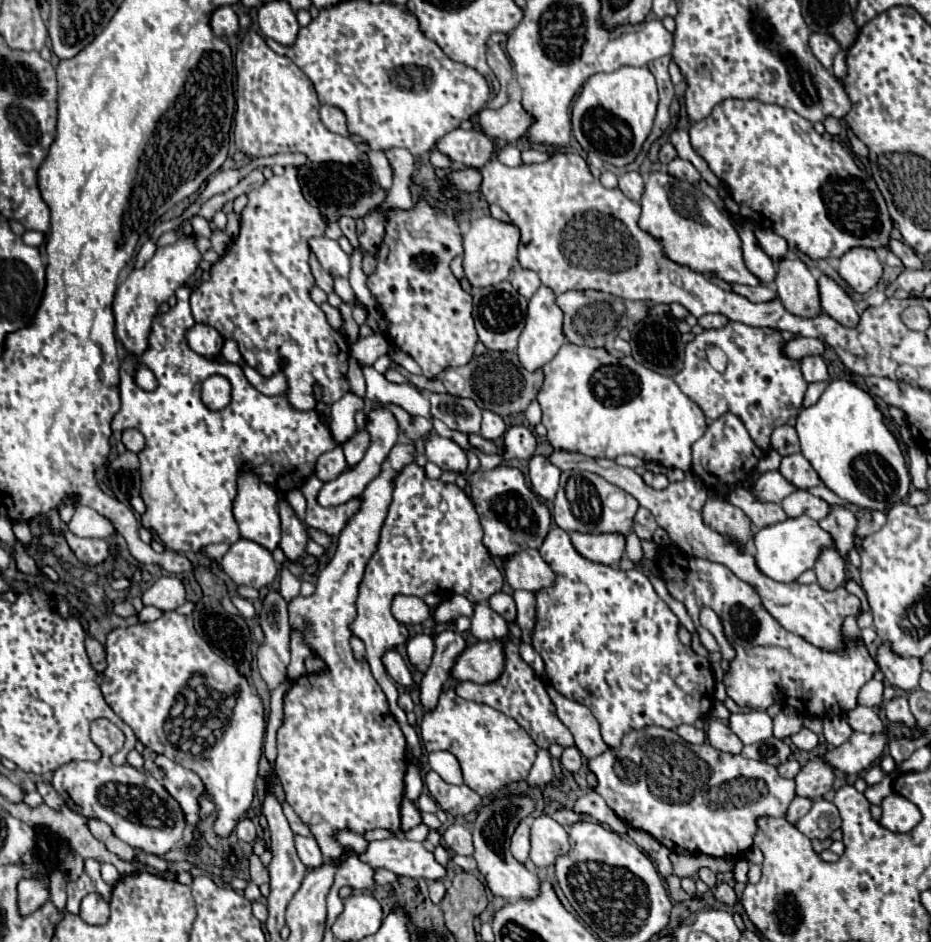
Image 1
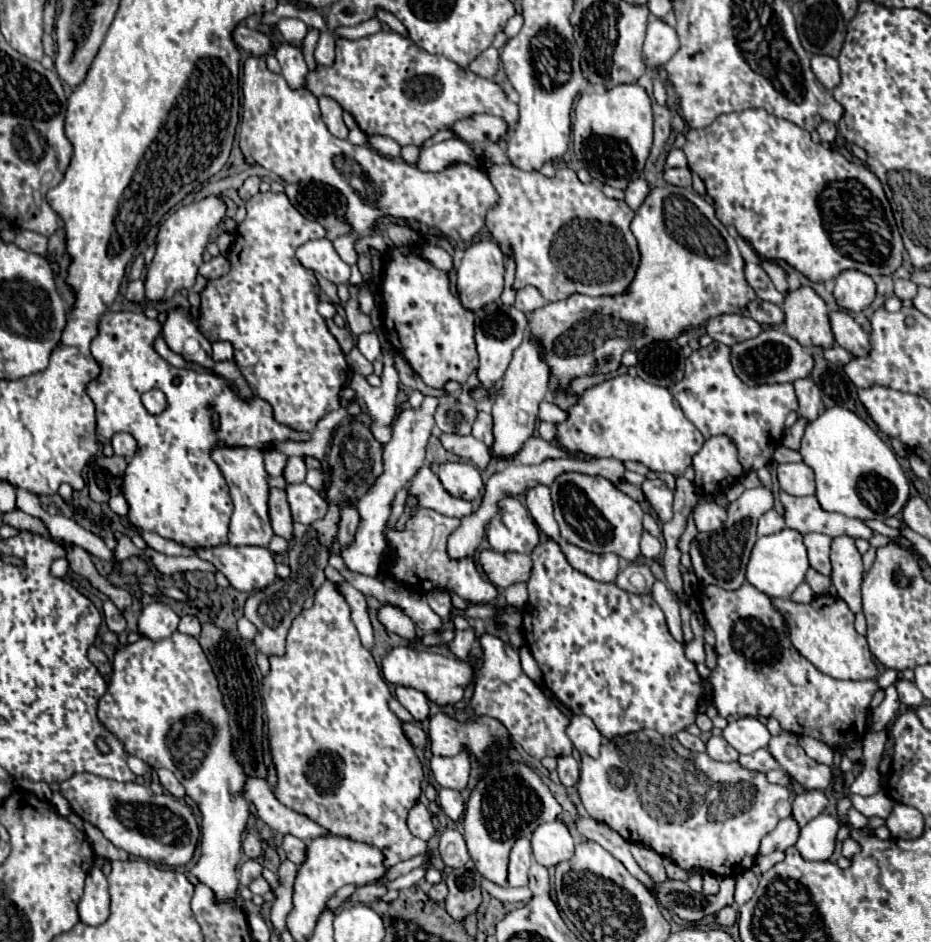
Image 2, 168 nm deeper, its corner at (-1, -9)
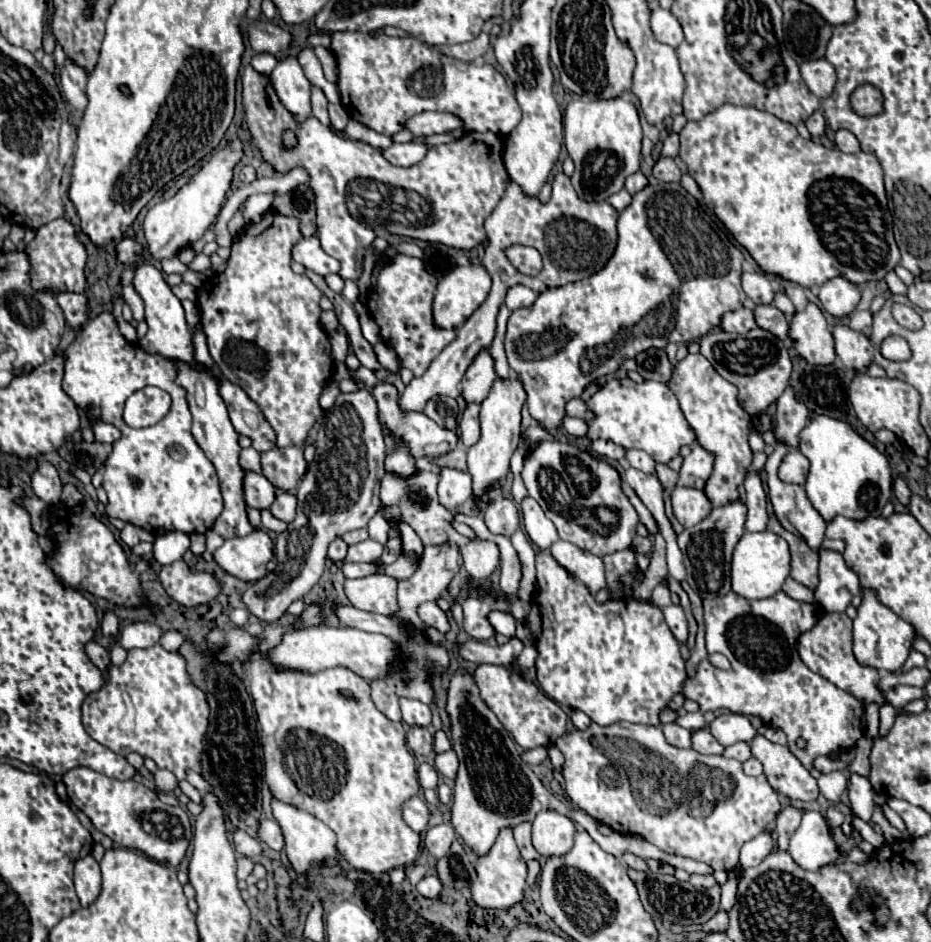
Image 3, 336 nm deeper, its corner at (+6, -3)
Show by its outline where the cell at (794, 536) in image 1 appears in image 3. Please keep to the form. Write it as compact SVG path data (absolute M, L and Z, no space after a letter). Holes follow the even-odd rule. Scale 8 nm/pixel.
M745 532L741 542L737 544L737 550L733 552L731 562L731 584L733 592L741 594L749 600L759 600L773 596L781 590L785 578L791 572L791 554L789 544L775 532Z

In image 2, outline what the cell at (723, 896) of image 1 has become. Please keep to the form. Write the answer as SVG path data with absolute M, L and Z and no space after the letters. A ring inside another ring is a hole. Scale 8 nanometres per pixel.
M726 906L726 908L722 908L718 914L716 914L716 922L720 924L720 926L734 926L736 924L736 910L732 908L732 906Z

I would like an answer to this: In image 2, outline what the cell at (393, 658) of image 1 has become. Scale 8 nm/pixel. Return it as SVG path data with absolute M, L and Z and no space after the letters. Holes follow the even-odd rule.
M398 686L396 688L396 698L414 716L416 722L428 720L430 708L428 708L428 700L426 700L426 696L422 692L418 692L414 688L402 688L402 686Z

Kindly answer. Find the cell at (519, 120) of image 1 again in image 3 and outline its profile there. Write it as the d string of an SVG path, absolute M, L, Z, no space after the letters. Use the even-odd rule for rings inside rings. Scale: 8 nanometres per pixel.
M425 112L417 114L409 120L407 126L417 138L441 134L441 132L453 132L457 128L463 128L463 120L449 112Z

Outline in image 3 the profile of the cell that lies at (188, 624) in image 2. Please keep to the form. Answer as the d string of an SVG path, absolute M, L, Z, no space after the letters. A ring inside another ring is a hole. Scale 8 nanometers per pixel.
M167 630L161 640L159 640L167 650L177 650L183 642L185 642L185 636L179 632L179 630Z

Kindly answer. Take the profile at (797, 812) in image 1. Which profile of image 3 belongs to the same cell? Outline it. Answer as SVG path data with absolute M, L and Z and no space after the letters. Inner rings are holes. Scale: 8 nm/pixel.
M763 830L759 836L751 838L749 842L745 842L745 846L741 848L741 868L751 868L751 866L759 866L763 862L763 858L771 852L773 848L773 834L769 830Z

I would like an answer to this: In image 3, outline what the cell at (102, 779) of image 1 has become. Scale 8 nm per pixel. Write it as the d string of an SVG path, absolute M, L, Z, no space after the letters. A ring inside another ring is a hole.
M73 768L63 776L67 794L71 802L89 816L97 830L109 836L115 844L129 850L139 850L151 860L177 866L191 840L189 816L181 806L163 804L155 790L135 782L135 780L117 780L105 774L99 774L89 768Z

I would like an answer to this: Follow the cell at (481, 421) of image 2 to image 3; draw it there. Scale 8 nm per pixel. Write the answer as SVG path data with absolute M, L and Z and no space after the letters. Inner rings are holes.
M467 404L461 418L463 418L459 424L461 442L465 448L469 448L471 444L475 444L479 440L479 422L475 420L475 418L479 418L479 404Z

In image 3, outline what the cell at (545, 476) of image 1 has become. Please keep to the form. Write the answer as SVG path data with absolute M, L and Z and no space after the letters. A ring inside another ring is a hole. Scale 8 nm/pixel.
M531 496L523 498L521 512L523 512L523 526L525 526L531 542L535 542L541 550L551 548L551 544L555 540L559 540L553 522L545 516L541 506Z

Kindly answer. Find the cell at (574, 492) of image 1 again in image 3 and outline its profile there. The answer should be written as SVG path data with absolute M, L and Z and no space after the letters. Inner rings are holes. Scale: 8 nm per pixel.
M541 442L535 450L527 452L525 466L523 466L523 482L529 490L529 496L539 502L539 506L545 510L547 518L555 524L559 538L567 540L591 554L605 556L613 554L617 550L627 550L633 544L633 538L637 534L639 516L627 496L621 490L621 476L619 472L605 460L597 460L585 450L579 450L575 444L569 442Z

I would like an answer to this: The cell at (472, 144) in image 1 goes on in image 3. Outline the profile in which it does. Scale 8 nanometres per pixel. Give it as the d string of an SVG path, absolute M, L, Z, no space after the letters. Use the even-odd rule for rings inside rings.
M413 140L407 144L393 144L387 150L383 150L383 154L395 166L413 166L413 164L419 164L427 156L429 148L431 148L431 144Z

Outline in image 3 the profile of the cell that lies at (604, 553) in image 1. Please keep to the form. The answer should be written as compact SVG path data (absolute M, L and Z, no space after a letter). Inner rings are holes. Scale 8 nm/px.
M557 540L549 552L553 554L553 558L565 566L579 582L583 582L585 586L589 586L589 590L593 590L593 594L597 594L601 588L605 588L605 564L599 556L581 550L579 546L565 542L565 540Z

